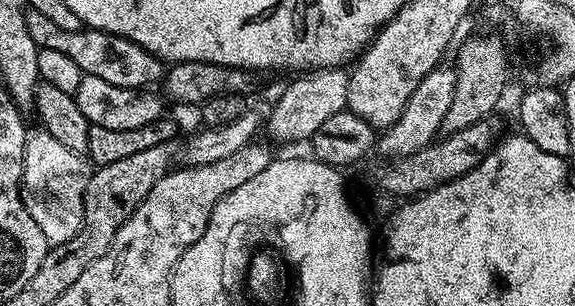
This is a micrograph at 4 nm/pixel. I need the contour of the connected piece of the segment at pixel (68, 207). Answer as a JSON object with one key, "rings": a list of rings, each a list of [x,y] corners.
{"rings":[[[35,127],[27,132],[20,189],[24,194],[28,215],[36,219],[40,231],[44,231],[44,239],[51,246],[70,241],[80,231],[82,202],[91,172],[91,166],[83,154],[68,151],[68,147],[52,139],[46,129]]]}

